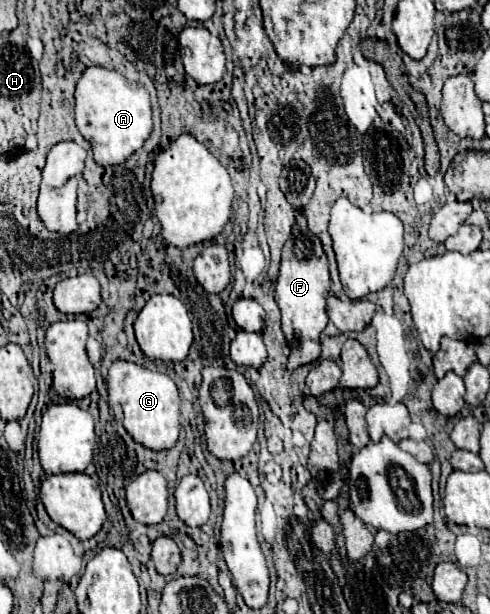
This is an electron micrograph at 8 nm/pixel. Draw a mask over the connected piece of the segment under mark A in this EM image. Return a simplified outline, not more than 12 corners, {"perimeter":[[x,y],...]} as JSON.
{"perimeter":[[92,66],[76,126],[98,166],[122,164],[152,132],[150,96]]}

